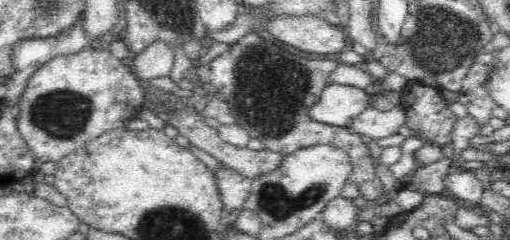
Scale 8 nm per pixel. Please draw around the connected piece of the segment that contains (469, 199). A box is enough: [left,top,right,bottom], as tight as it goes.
[443,172,484,205]

